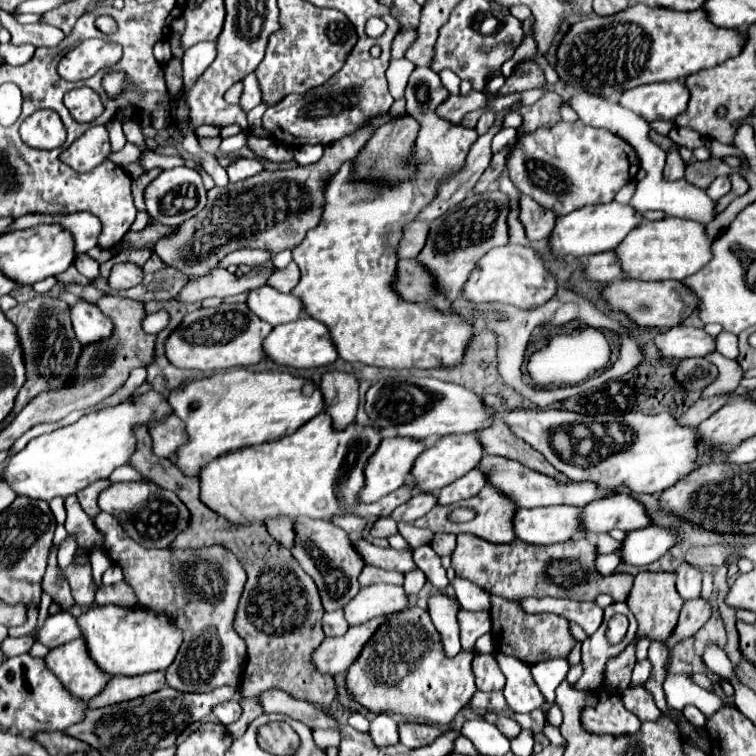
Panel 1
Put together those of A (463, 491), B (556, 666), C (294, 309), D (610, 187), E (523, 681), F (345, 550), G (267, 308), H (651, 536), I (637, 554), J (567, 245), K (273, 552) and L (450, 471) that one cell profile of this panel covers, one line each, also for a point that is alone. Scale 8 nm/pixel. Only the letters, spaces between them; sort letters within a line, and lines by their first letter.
A
B
C G
D
E
F
H I
J
K
L

